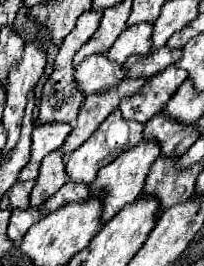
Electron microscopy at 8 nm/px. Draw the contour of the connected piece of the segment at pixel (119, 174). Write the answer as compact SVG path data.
M142 140L140 144L124 150L114 162L110 162L108 166L100 168L98 172L98 178L94 180L94 184L90 186L90 192L102 192L104 198L102 198L102 204L104 204L104 212L102 212L102 222L106 224L116 212L118 208L134 202L142 188L144 188L144 182L146 182L146 176L148 176L148 170L150 166L154 164L154 160L160 156L160 148L158 148L158 142L156 140Z

